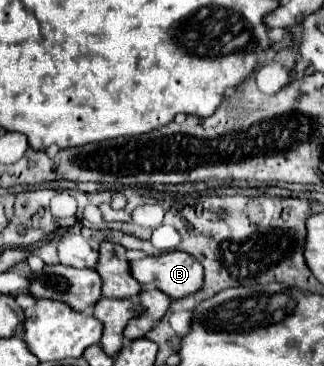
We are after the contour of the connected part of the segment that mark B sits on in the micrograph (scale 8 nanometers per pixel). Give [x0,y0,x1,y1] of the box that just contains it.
[131,252,203,300]

